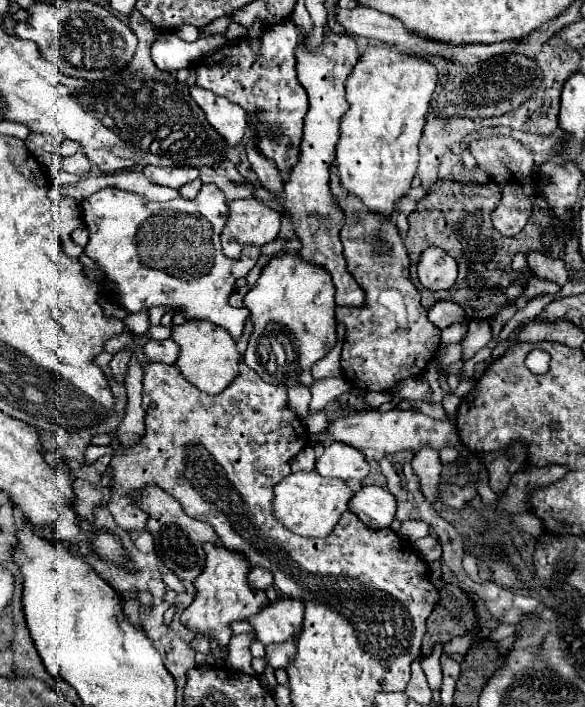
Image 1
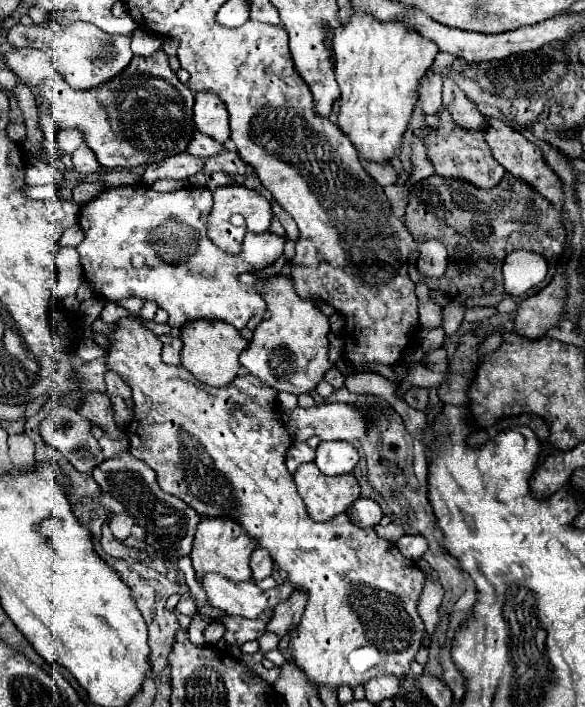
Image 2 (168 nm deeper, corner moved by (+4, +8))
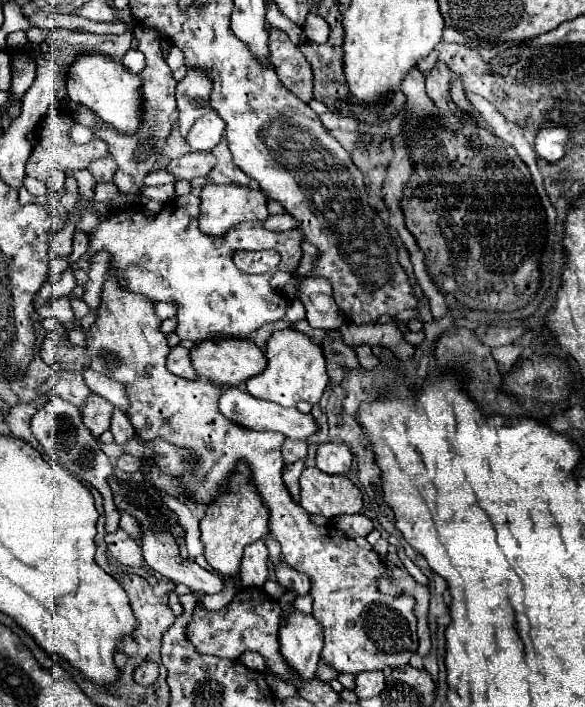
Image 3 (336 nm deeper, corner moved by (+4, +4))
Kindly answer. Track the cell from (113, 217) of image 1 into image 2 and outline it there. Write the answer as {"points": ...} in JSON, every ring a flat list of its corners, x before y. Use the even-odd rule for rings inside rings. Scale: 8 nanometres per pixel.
{"points":[[144,185,114,187,100,193,96,199,88,201,80,209,80,227,84,229,84,241,76,247,80,255,80,265,84,279,90,283,92,291,106,301,120,301,128,297,138,297,144,301,154,301,162,307,170,319,170,327,184,327,196,319,216,319,244,329,248,319,256,311,266,311,262,295,238,281,240,273,262,271,272,265,284,251,286,239,268,230,266,233,247,233,244,238,242,255,228,255,220,251,206,235,206,219,212,209,212,193,206,187,188,185,172,193,156,193]]}

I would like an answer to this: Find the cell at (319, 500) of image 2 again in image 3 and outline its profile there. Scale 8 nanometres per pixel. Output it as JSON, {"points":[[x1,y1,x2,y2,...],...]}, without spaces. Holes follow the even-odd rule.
{"points":[[306,467,300,477,300,505,310,515,324,515,328,519,346,515,346,513,360,513,362,509,362,495,360,489,346,477,346,475,328,475,316,467]]}

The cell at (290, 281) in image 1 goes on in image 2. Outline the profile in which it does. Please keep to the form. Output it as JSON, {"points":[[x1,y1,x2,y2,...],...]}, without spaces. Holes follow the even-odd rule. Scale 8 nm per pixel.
{"points":[[284,275,266,279,258,291,268,303,270,317,256,327,250,347,240,355,240,365,276,391,294,395,314,391,324,373,332,367,328,361,328,317,316,309,316,299,300,299,294,291,294,283]]}

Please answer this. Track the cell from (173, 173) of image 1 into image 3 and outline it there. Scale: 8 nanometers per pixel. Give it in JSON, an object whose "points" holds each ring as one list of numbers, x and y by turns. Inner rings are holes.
{"points":[[186,153,178,159,172,159,166,167,166,171,176,179,176,181,192,181,194,177,208,175,210,169,216,165,214,155,210,153]]}

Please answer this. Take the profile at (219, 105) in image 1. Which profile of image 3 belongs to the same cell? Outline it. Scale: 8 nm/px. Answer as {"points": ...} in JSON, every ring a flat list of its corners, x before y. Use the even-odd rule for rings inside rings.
{"points":[[210,111,208,115,196,119,188,133,188,143,192,151,212,151,224,137,226,123,222,121,216,111]]}

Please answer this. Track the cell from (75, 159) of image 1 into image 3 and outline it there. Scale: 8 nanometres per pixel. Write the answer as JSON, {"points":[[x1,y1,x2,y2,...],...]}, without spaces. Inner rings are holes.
{"points":[[112,157,96,159,88,165,88,171,96,181,112,181,112,175,116,171,116,163,112,163]]}

